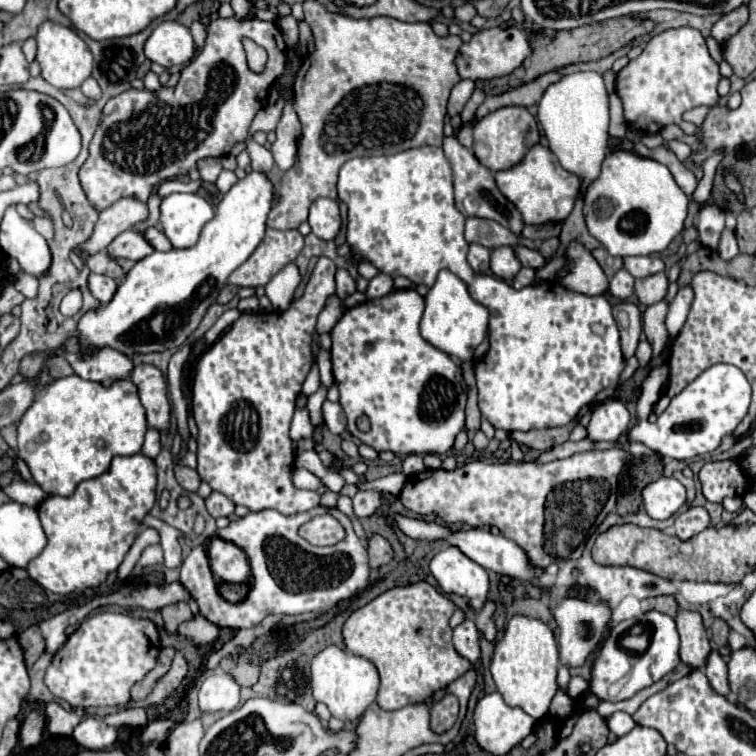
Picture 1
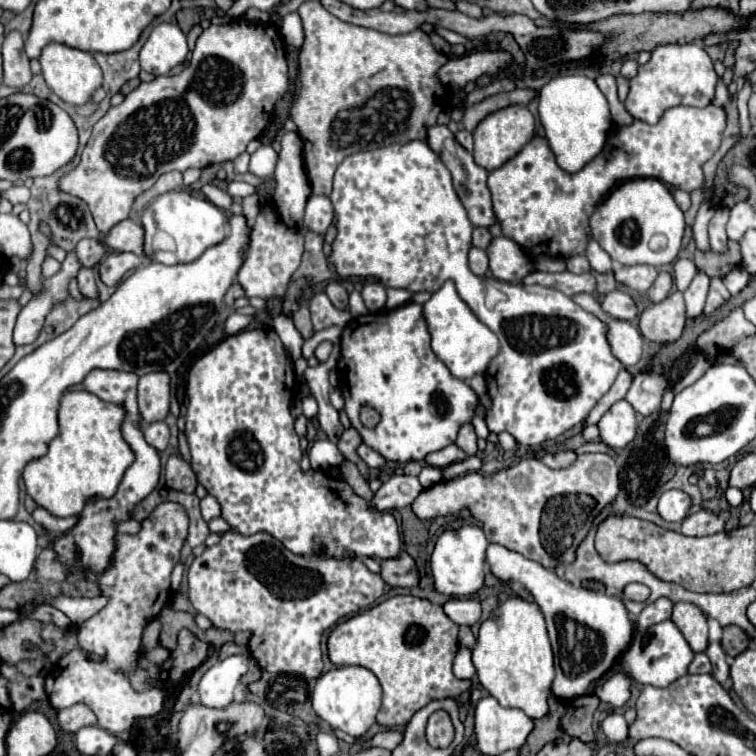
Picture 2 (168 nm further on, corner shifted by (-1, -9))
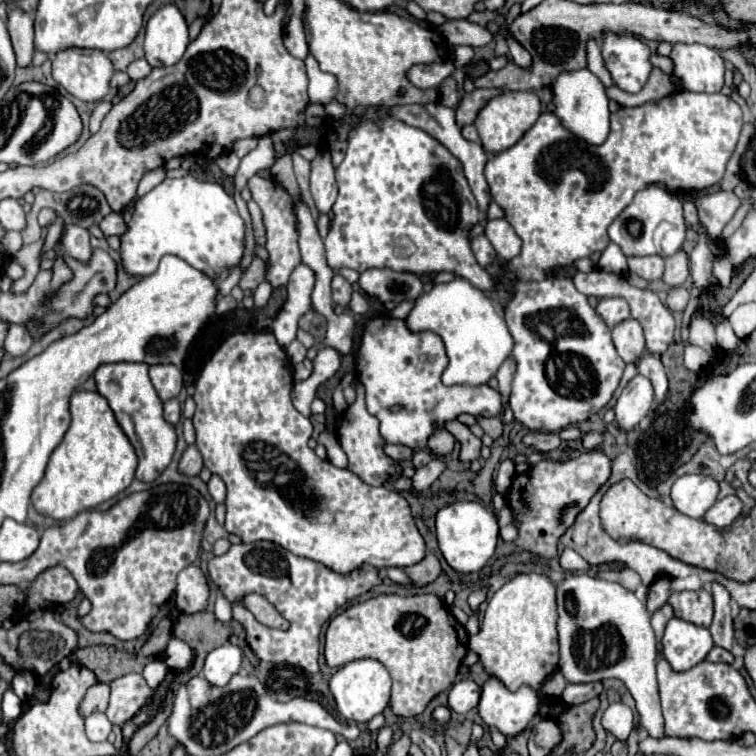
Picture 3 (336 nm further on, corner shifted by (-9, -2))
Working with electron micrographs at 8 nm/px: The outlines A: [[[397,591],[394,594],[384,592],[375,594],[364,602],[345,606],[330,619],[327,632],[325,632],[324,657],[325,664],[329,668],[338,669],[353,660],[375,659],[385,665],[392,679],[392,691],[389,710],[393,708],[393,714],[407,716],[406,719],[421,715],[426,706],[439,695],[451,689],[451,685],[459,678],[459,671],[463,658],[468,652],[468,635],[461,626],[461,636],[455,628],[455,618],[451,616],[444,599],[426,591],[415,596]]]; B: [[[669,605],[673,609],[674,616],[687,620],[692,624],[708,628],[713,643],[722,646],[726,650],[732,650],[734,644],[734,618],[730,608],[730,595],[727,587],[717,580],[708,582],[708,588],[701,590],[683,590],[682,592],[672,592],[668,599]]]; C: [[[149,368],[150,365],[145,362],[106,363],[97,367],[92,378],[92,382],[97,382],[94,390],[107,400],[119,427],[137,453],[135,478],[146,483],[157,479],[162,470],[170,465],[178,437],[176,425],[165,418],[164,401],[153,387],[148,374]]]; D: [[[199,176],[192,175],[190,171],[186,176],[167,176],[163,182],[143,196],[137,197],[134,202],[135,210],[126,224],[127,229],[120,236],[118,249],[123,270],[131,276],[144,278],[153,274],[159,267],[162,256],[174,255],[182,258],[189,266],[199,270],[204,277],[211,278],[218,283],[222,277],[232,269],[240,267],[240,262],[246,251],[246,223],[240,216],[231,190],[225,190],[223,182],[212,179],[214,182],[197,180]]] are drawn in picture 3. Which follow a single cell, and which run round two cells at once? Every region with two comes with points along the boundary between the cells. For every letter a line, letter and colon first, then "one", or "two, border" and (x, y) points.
A: one
B: two, border (708, 587), (713, 600), (713, 613), (708, 627)
C: one
D: one

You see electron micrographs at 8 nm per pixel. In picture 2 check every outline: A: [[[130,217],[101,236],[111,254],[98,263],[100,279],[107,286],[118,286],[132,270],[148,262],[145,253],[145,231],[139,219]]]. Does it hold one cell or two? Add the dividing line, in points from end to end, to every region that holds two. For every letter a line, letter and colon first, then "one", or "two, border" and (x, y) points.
A: two, border (111, 250), (134, 252), (144, 262)

